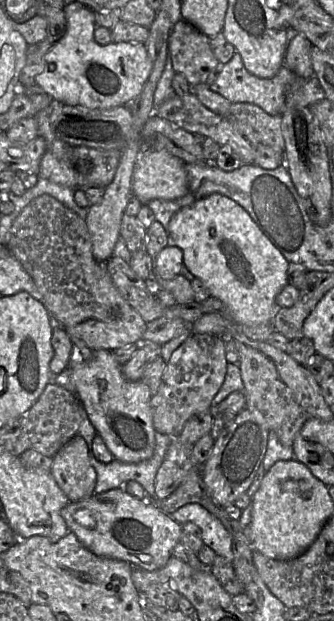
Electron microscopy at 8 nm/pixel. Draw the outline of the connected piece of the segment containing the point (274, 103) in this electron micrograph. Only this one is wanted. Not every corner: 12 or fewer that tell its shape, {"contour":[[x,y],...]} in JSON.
{"contour":[[239,53],[220,66],[209,89],[231,103],[281,115],[295,78],[249,73]]}

